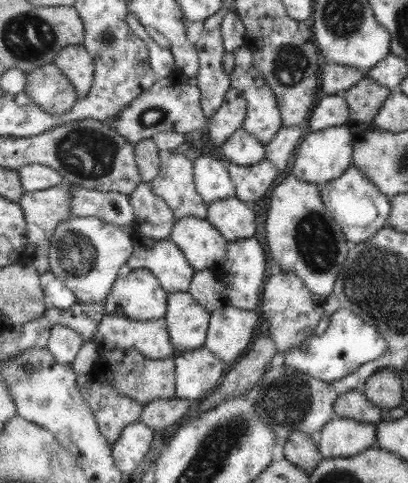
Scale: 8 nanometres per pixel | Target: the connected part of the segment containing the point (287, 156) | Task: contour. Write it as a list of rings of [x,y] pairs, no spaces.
[[[280,127],[278,133],[265,145],[265,159],[272,163],[276,170],[286,169],[286,165],[292,164],[297,147],[306,131],[304,127]]]

